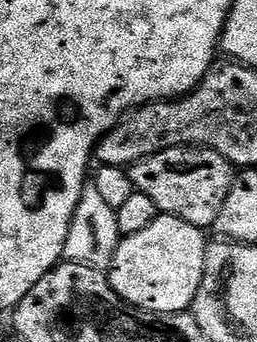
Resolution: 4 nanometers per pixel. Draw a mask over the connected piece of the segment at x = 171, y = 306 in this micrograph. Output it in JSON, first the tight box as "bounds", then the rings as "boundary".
{"bounds":[109,215,208,313],"boundary":[[[160,215],[145,231],[123,237],[109,262],[111,286],[123,301],[146,313],[185,313],[194,306],[195,297],[207,266],[208,234],[177,219]]]}

